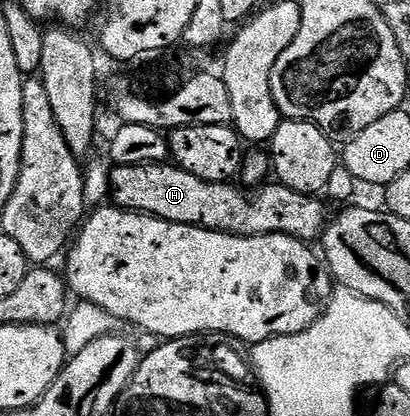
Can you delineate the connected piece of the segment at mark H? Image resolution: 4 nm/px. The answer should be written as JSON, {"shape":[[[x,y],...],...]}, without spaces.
{"shape":[[[173,163],[114,165],[111,170],[111,202],[130,213],[147,213],[172,223],[232,233],[235,237],[279,233],[307,243],[317,242],[328,224],[326,209],[317,196],[297,193],[277,183],[263,184],[257,191],[237,189],[234,183],[200,179]]]}

